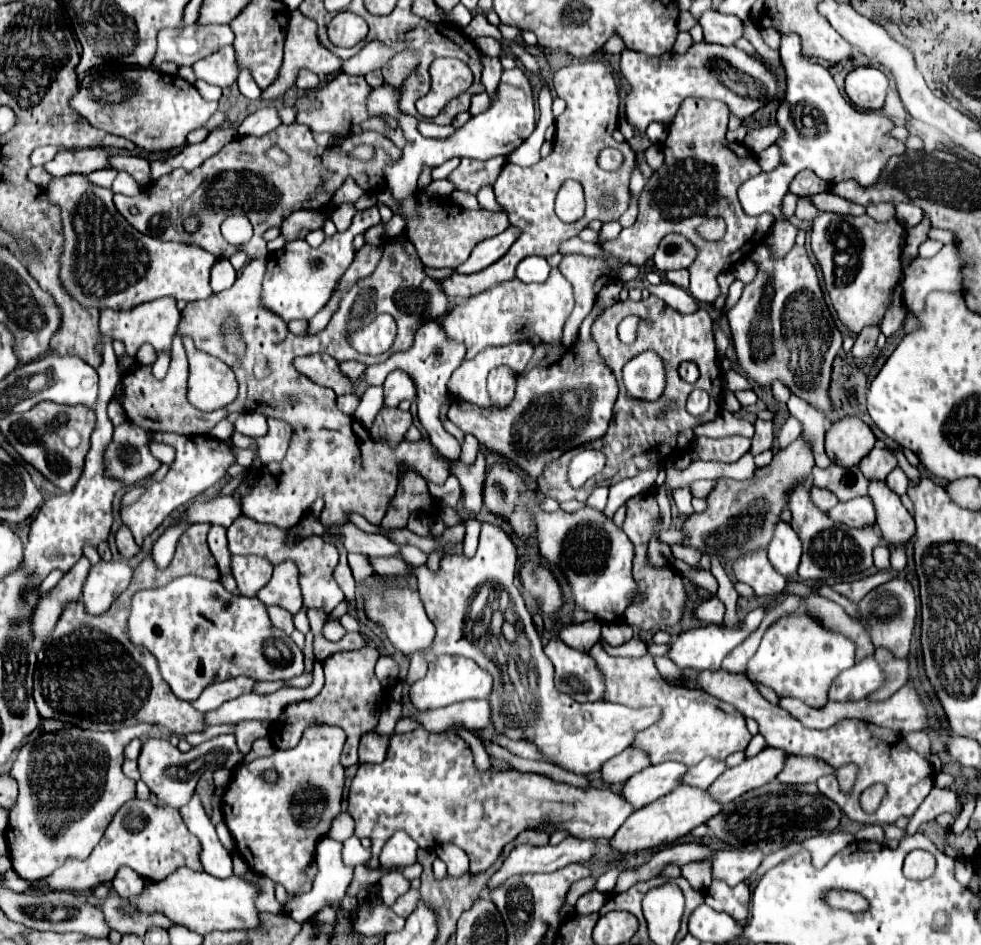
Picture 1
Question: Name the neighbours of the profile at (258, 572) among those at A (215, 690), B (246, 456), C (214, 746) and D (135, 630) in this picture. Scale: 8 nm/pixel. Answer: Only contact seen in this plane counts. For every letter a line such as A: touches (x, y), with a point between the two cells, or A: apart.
A: apart
B: apart
C: apart
D: touches (248, 596)

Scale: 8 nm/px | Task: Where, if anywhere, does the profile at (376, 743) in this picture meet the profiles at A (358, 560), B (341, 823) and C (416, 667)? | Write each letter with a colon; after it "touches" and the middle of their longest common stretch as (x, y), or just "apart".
A: apart
B: apart
C: apart

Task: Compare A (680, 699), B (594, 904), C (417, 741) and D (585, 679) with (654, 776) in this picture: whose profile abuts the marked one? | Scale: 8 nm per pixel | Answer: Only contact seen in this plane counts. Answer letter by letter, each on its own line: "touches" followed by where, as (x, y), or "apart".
A: touches (670, 760)
B: apart
C: touches (628, 802)
D: apart

